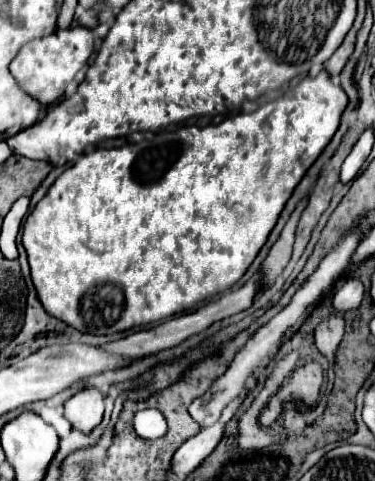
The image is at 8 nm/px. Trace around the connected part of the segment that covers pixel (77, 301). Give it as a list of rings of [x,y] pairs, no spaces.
[[[321,70],[315,78],[309,82],[299,82],[295,88],[291,88],[291,94],[279,96],[263,106],[259,106],[253,112],[241,112],[233,118],[227,118],[213,126],[213,118],[189,118],[187,122],[177,122],[177,126],[165,126],[163,130],[153,132],[133,132],[125,134],[121,148],[97,148],[89,154],[83,154],[71,168],[67,168],[49,188],[49,192],[39,200],[39,204],[33,208],[33,212],[27,216],[23,226],[23,246],[29,256],[31,266],[31,278],[37,288],[37,296],[43,304],[43,308],[63,320],[65,324],[89,332],[89,334],[115,334],[129,330],[133,326],[145,326],[151,322],[159,322],[165,318],[171,318],[175,314],[187,312],[199,302],[225,292],[235,286],[235,282],[241,280],[249,264],[255,260],[263,244],[267,242],[269,232],[277,224],[277,218],[281,210],[285,208],[287,200],[291,198],[295,186],[301,182],[305,172],[311,168],[311,164],[321,156],[321,152],[327,148],[335,132],[339,130],[341,116],[349,104],[347,94],[341,86],[331,82],[331,74],[327,70]]]

